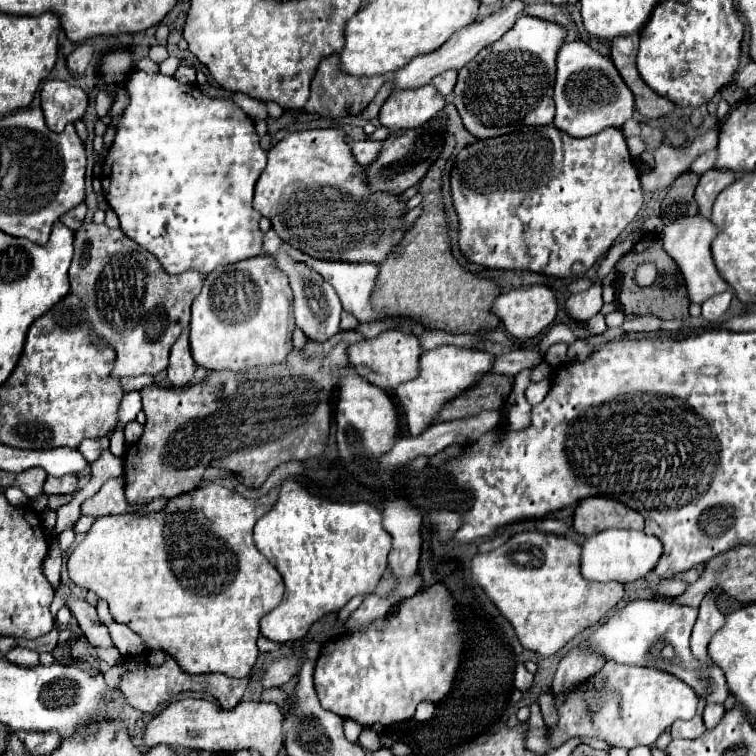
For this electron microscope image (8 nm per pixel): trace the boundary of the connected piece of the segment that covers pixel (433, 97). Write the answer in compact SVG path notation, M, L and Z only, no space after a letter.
M425 85L423 89L417 89L415 93L399 93L399 97L391 97L391 101L385 101L379 111L379 121L383 127L395 131L395 129L417 129L419 125L425 125L433 117L437 117L445 109L445 97L433 87Z

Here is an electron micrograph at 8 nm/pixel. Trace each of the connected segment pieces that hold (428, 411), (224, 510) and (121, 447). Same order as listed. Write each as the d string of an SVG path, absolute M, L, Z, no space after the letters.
M441 345L429 351L423 351L419 357L419 375L407 383L401 383L395 389L395 397L403 409L409 433L421 433L425 427L431 425L433 417L441 409L441 405L453 399L457 393L469 389L475 379L491 369L491 353L461 349L455 345Z
M207 483L191 493L179 495L175 499L169 499L163 511L157 513L125 513L125 515L107 515L107 517L97 517L93 527L81 537L81 541L75 543L73 551L69 553L67 559L67 571L69 577L75 585L95 591L95 595L103 601L109 603L111 615L117 623L127 625L131 631L135 631L149 649L163 649L169 655L173 655L179 661L179 667L187 669L187 673L225 673L229 677L247 677L251 673L251 667L257 661L259 649L257 649L257 637L259 633L259 621L265 617L269 611L273 611L281 599L283 599L283 579L279 571L265 559L265 555L259 553L259 549L253 543L253 527L257 519L271 509L271 503L275 503L275 497L279 493L279 485L273 487L267 495L261 499L245 499L233 489L227 489L219 483Z
M117 429L117 431L113 431L113 435L111 435L111 453L115 455L115 457L121 457L123 455L123 451L125 451L125 439L123 439L123 429Z

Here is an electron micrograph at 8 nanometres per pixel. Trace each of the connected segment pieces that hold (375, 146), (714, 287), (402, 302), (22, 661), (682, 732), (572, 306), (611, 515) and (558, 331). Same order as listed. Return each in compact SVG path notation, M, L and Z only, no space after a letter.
M353 141L349 143L351 147L351 153L355 157L355 161L363 167L367 165L367 161L373 161L375 159L375 153L379 153L379 141Z
M679 217L675 221L667 224L667 227L659 233L659 239L663 241L663 249L665 253L677 263L677 267L683 273L685 279L685 287L687 287L687 297L693 303L703 303L707 301L707 297L713 297L717 293L723 293L729 285L727 281L719 275L713 257L711 257L711 243L717 235L715 225L705 219L705 217Z
M441 155L425 173L425 177L419 181L419 193L423 195L423 213L415 219L413 227L405 233L401 243L397 243L383 265L379 265L379 277L375 281L375 289L371 293L371 305L379 313L393 313L393 315L403 315L411 317L417 321L423 321L427 329L441 329L445 333L477 333L481 329L493 329L499 325L499 319L491 313L491 305L499 295L499 287L489 281L475 277L467 273L451 255L451 245L449 245L449 235L447 235L447 223L445 223L445 213L441 205L441 173L443 173L445 157Z
M13 647L7 655L5 655L7 661L15 663L15 665L23 665L23 667L31 667L31 665L39 665L39 655L27 647Z
M695 715L689 721L675 721L671 727L671 735L681 739L697 739L703 735L703 731L705 731L705 725L703 725L703 717L699 715Z
M593 283L587 291L571 295L565 301L565 311L575 321L589 321L593 315L601 311L603 299L601 299L601 285Z
M589 497L581 501L575 509L573 527L581 535L595 535L609 527L623 527L623 529L643 529L643 515L625 507L619 501L603 499L603 497Z
M559 323L559 325L553 325L545 335L543 335L543 339L541 339L541 343L539 343L539 353L545 353L551 345L555 345L555 343L567 343L567 345L571 345L575 341L575 333L569 329L569 327L565 327L563 323Z

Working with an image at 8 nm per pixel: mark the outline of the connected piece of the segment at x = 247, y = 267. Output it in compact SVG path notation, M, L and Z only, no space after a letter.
M271 255L253 257L251 261L239 261L239 265L223 265L205 277L203 291L193 301L191 309L191 353L197 365L209 371L241 371L261 365L279 363L291 351L293 321L293 293L287 285L287 277L279 273Z

